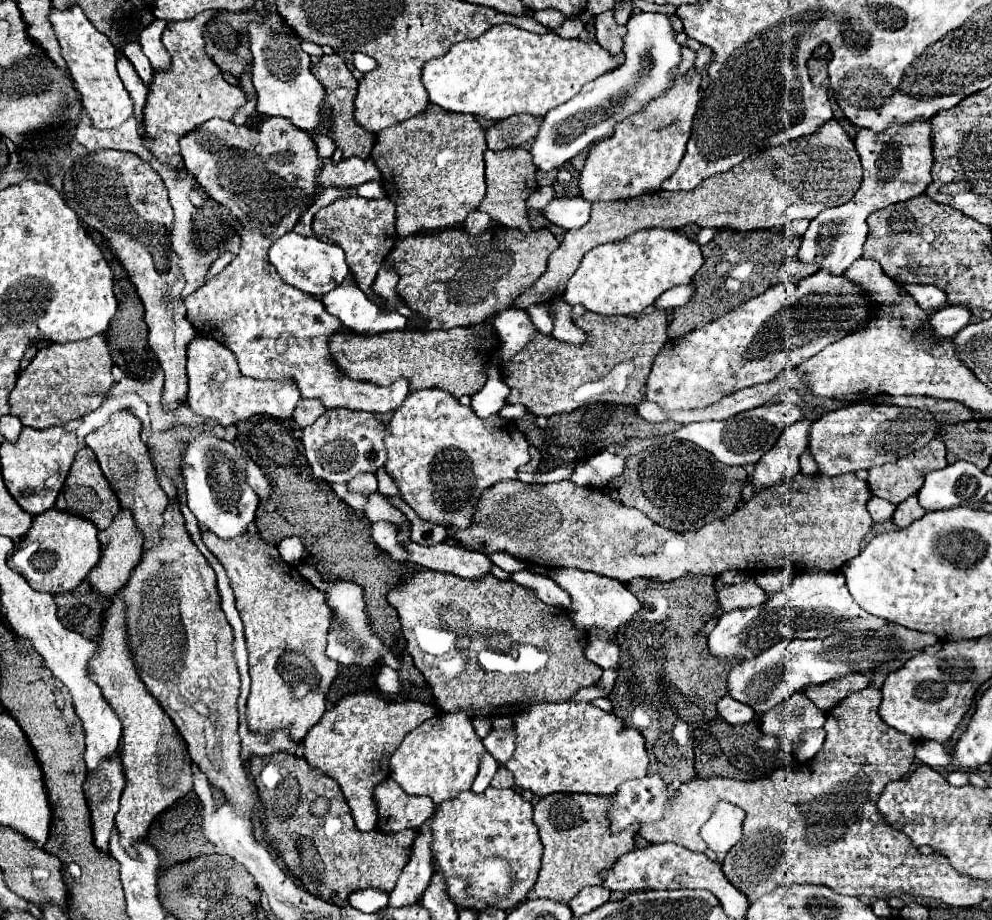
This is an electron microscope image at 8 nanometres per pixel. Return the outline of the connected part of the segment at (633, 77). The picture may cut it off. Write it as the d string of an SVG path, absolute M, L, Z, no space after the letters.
M638 11L628 19L626 27L628 33L624 37L624 65L590 81L580 89L576 97L550 109L544 115L542 125L530 147L532 163L538 169L552 171L562 163L570 161L596 139L610 135L620 121L644 109L650 99L662 95L674 83L676 77L672 75L672 71L680 63L680 45L674 39L674 29L668 17L662 13Z

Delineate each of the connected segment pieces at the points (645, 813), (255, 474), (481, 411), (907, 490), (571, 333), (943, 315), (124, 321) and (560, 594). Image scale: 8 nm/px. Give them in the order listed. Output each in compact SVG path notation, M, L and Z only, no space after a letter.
M646 775L626 781L614 795L614 805L610 809L612 831L620 831L636 821L640 825L658 821L664 813L668 797L670 791L658 775Z
M240 451L240 455L246 459L246 473L248 473L248 485L258 493L258 497L260 497L260 501L264 501L268 495L270 495L270 485L268 485L268 481L264 479L264 475L262 475L262 471L260 471L260 467L248 457L248 453L246 451Z
M488 373L486 385L476 395L472 395L472 409L478 417L490 417L506 405L508 393L510 389L506 383L500 383L498 373Z
M936 437L932 443L928 443L924 449L918 449L916 453L910 453L906 457L900 457L896 459L894 463L884 463L880 467L872 467L868 471L868 485L872 489L874 495L894 503L894 505L900 505L902 501L906 501L908 497L916 495L918 489L922 487L922 481L924 481L924 475L930 473L930 471L936 471L936 469L944 469L948 463L946 463L946 447L944 447L944 439L942 437Z
M564 299L554 301L550 307L552 307L553 337L560 341L566 341L566 343L586 341L586 335L580 329L576 329L576 325L572 323L572 319L570 319L571 306Z
M948 305L944 309L938 309L932 315L932 329L936 333L936 337L954 337L956 333L960 333L960 329L964 329L972 319L970 307L968 305Z
M114 267L114 277L116 277L114 293L118 299L118 313L116 313L110 329L106 331L108 343L112 347L112 359L114 359L114 365L118 365L124 371L124 375L128 375L132 379L148 381L158 371L158 361L148 347L148 327L144 323L144 307L142 307L142 301L138 299L134 283L124 273L124 269Z
M532 571L514 573L512 581L534 591L540 597L540 601L544 601L546 605L564 607L564 609L568 609L572 605L572 599L568 597L568 593L564 593L564 589L560 589L560 585L556 585L556 581L552 581L546 575L538 575L538 573L532 573Z

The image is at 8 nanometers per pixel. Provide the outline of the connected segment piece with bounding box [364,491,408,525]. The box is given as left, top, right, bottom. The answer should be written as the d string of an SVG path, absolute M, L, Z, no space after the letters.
M378 491L368 497L364 515L366 515L370 521L392 521L392 523L396 523L396 525L404 525L404 523L408 525L406 515L404 515L400 509L396 509L386 495L382 495L382 493L378 493Z

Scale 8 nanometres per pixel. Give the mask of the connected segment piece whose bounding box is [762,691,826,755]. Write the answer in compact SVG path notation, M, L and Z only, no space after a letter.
M798 691L762 715L762 731L778 735L782 749L792 755L792 741L796 741L796 733L800 733L800 729L820 729L824 721L826 713L816 709L816 705Z

